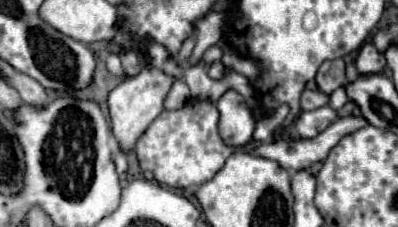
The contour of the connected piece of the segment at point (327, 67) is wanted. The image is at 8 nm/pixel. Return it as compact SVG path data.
M337 58L337 60L327 60L321 64L319 72L317 72L317 86L319 90L331 94L333 90L337 90L339 86L345 84L345 60Z

